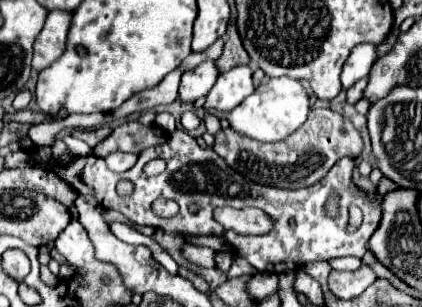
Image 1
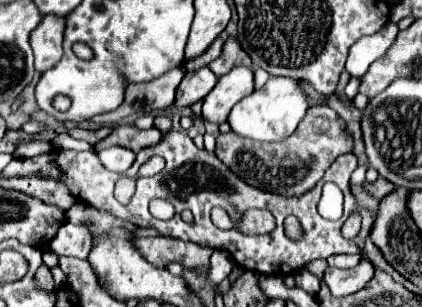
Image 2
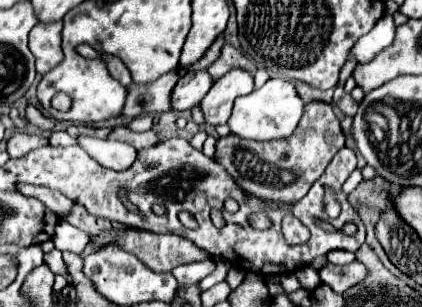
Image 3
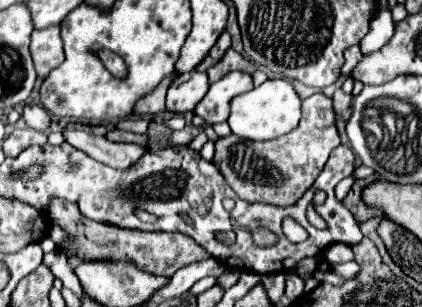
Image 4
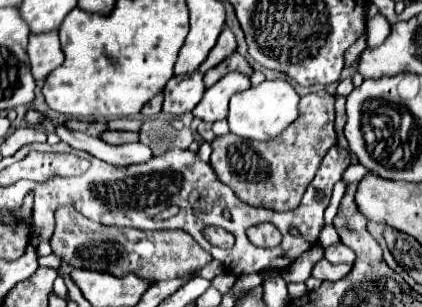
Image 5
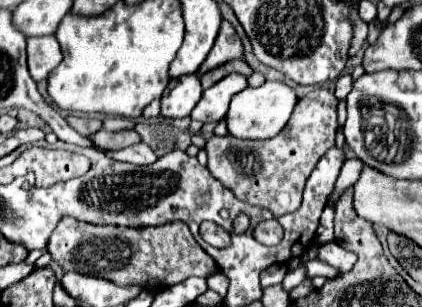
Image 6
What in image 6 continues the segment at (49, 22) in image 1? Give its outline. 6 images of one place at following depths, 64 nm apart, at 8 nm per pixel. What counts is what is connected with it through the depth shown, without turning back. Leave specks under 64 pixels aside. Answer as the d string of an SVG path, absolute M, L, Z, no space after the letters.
M56 36L28 38L28 70L40 82L62 62L62 52Z

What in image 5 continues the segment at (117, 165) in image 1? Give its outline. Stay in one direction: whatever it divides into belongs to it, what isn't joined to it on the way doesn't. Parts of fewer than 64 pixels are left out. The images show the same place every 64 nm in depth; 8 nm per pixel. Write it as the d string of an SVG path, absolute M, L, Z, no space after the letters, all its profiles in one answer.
M58 122L56 124L56 134L62 142L70 144L76 150L84 150L108 164L118 164L118 166L130 166L130 164L140 164L140 162L148 162L152 158L152 152L146 144L142 142L132 142L132 144L124 144L124 146L110 146L104 144L100 138L92 138L84 132L76 132L70 130L66 124Z

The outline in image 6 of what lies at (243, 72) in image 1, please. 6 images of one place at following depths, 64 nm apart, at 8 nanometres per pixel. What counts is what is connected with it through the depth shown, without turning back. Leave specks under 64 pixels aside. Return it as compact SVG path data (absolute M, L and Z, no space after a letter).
M228 74L224 80L216 82L208 90L202 92L200 102L194 106L190 118L200 120L200 122L220 122L226 112L230 98L246 88L246 76L240 74Z

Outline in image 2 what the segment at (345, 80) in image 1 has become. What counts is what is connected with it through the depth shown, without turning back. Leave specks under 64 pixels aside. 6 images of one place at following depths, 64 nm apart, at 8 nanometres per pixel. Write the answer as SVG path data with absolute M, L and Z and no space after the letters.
M388 20L376 34L362 36L350 48L350 56L346 62L346 70L350 72L350 76L360 78L362 72L368 70L368 66L392 46L396 34L398 34L398 26L392 20Z

